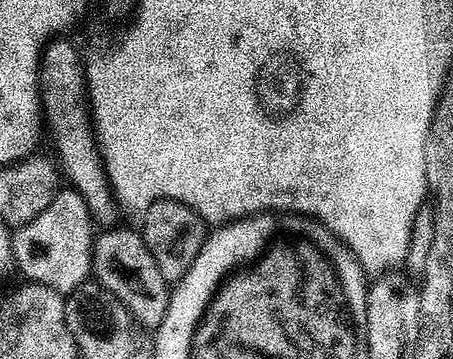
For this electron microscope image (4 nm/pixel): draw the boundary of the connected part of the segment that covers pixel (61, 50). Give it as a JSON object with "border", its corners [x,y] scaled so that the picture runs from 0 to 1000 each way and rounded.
{"border":[[[115,106],[104,114],[86,164],[86,287],[99,357],[113,365],[121,398],[119,432],[146,510],[188,552],[188,574],[201,591],[203,616],[245,630],[256,621],[258,560],[236,501],[236,476],[210,390],[201,343],[201,292],[192,276],[192,203],[188,167],[148,106]]]}

